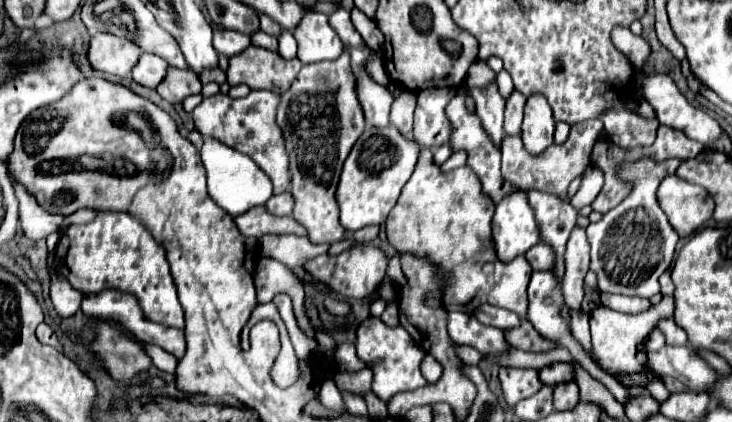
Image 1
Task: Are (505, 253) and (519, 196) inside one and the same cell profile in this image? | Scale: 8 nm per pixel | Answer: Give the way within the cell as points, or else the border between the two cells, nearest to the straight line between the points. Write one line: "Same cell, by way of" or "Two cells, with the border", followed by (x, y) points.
Same cell, by way of (510, 250), (512, 224)

